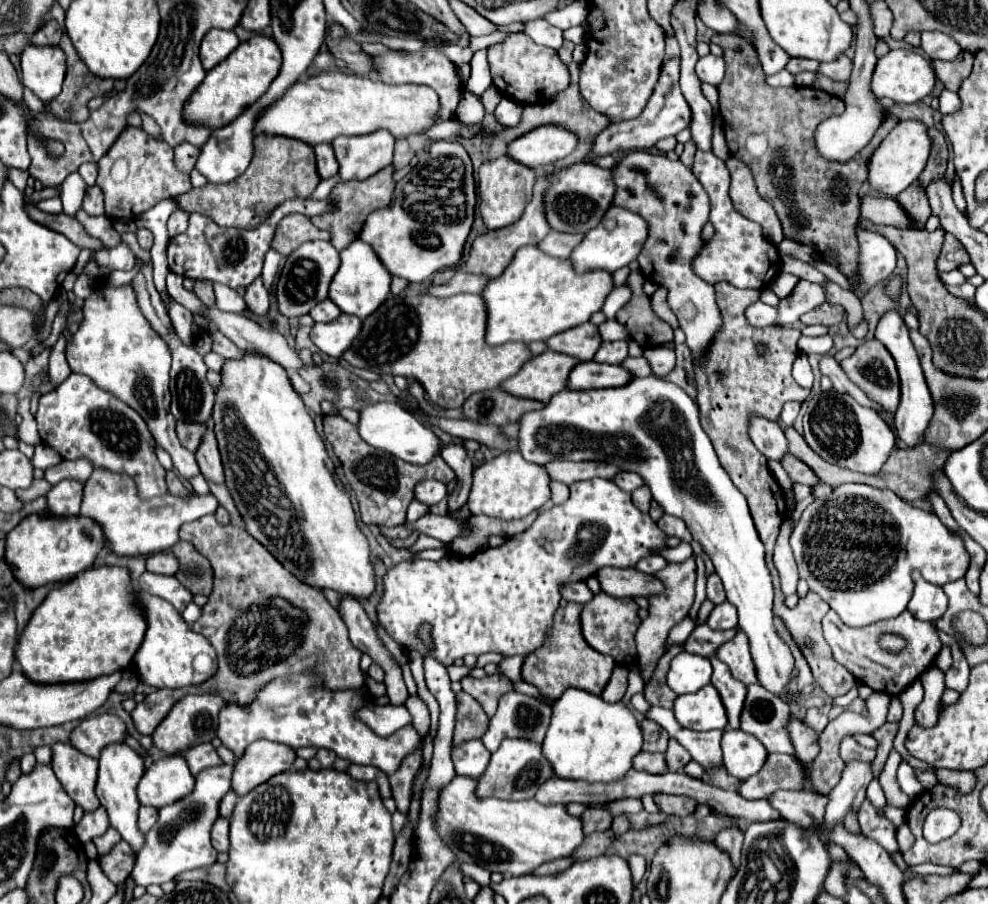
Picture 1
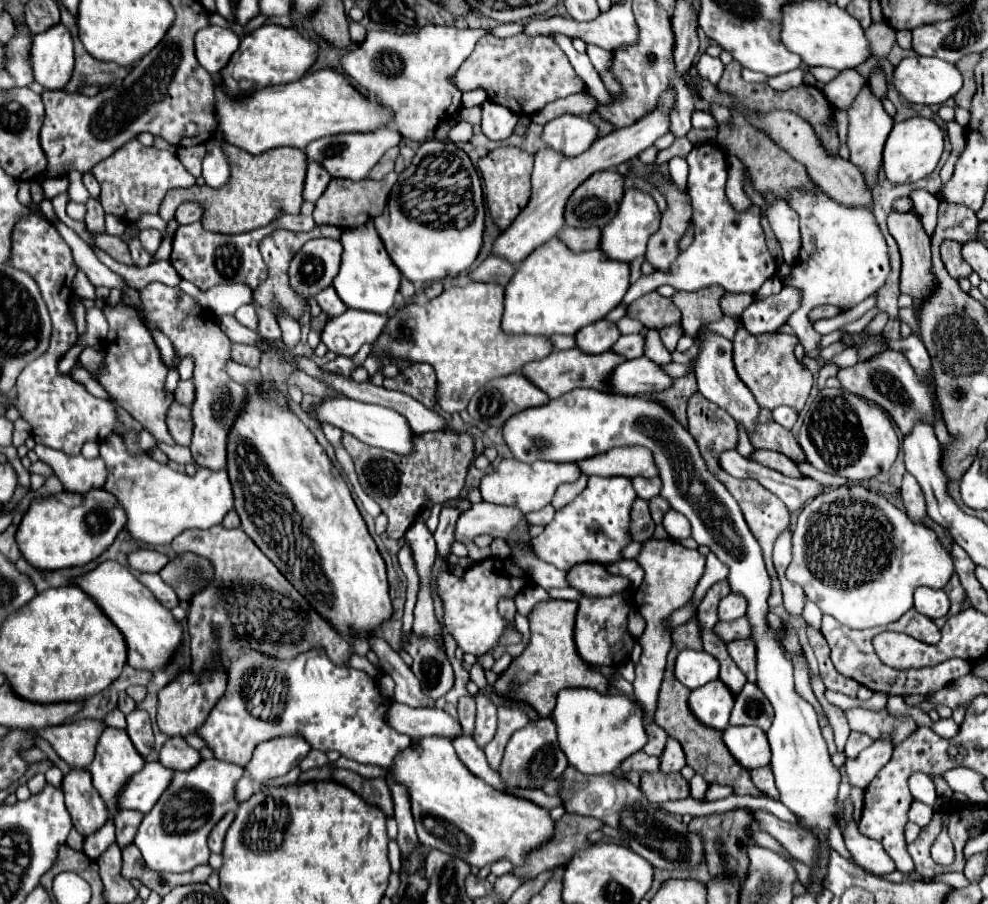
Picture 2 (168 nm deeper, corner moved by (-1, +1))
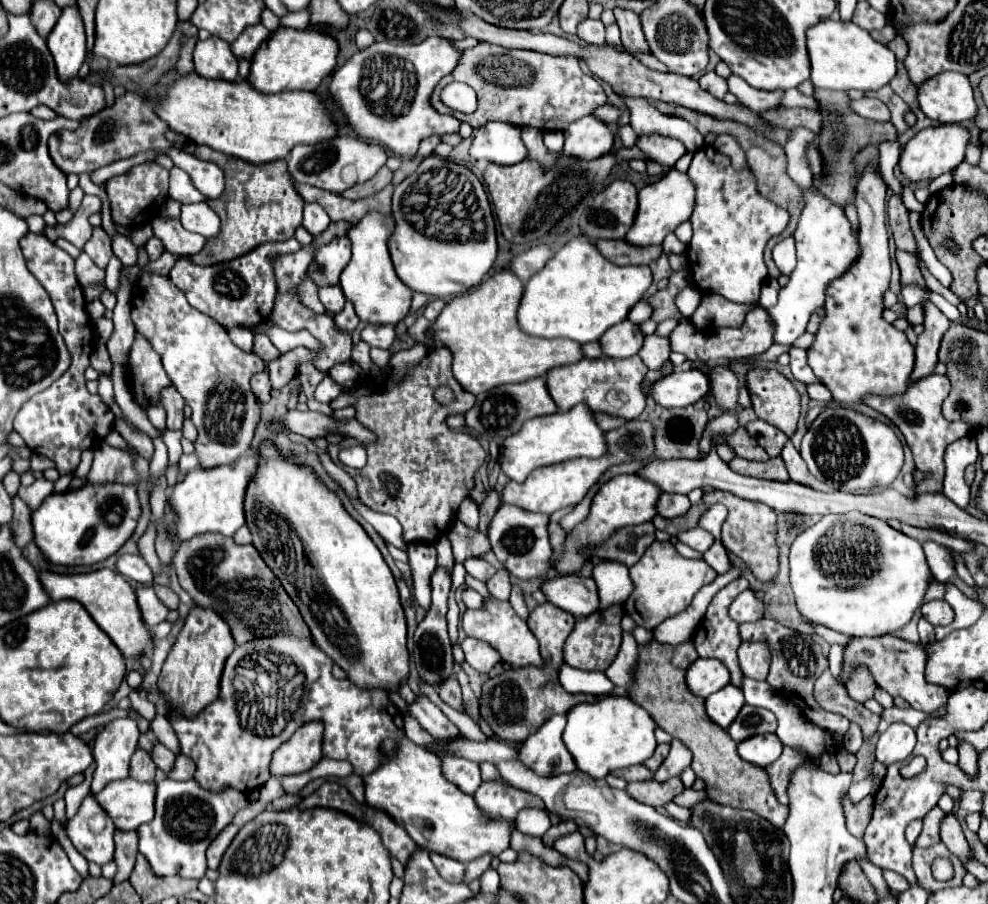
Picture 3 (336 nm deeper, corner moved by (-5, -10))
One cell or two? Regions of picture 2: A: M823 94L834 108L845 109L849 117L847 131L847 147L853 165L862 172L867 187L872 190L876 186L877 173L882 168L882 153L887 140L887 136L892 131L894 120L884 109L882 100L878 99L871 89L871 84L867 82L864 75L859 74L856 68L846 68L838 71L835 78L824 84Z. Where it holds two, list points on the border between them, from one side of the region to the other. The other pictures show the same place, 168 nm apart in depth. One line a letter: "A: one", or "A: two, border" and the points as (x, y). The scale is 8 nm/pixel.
A: two, border (866, 80), (855, 95), (846, 109)

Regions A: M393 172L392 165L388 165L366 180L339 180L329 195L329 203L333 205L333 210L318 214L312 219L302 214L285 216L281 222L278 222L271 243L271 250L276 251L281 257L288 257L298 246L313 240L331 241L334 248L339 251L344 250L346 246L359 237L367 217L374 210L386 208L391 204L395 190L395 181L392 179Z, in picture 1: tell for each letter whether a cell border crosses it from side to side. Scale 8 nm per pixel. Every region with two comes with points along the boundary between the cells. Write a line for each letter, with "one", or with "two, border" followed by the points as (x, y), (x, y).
A: two, border (311, 219), (317, 227), (329, 233), (331, 240)

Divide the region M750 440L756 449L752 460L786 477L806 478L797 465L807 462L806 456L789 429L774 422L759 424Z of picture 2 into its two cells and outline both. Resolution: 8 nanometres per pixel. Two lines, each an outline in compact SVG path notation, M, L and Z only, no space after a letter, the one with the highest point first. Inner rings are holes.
M774 422L756 425L755 434L750 435L750 440L756 450L773 450L787 455L792 461L807 462L793 433Z
M759 449L753 453L752 460L760 463L760 465L764 465L764 467L773 469L773 471L782 473L782 475L786 475L786 477L806 478L806 475L803 475L801 470L799 470L797 462L792 461L790 457L787 457L787 455L783 453Z

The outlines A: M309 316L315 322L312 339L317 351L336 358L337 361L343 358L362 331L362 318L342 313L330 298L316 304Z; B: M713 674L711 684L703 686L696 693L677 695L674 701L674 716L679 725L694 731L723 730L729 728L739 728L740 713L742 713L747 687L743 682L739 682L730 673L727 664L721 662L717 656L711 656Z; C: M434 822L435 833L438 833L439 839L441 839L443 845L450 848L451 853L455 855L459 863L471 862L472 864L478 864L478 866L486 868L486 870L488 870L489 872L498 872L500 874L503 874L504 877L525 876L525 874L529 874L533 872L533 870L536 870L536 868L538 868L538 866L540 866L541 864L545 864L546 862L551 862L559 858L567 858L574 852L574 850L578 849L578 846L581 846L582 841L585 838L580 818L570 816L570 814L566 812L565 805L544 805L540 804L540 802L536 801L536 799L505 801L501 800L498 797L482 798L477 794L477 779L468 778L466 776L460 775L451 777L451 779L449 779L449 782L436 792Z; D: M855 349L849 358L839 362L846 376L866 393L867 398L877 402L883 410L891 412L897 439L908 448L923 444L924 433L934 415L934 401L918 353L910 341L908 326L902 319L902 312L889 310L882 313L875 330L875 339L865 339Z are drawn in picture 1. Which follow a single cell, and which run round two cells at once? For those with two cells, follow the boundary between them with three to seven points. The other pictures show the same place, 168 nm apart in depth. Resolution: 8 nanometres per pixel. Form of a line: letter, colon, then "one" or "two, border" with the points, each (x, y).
A: two, border (342, 313), (331, 321), (315, 323)
B: two, border (711, 684), (721, 698), (727, 717), (727, 726)
C: one
D: two, border (875, 339), (891, 355), (898, 372), (900, 396), (893, 415)

